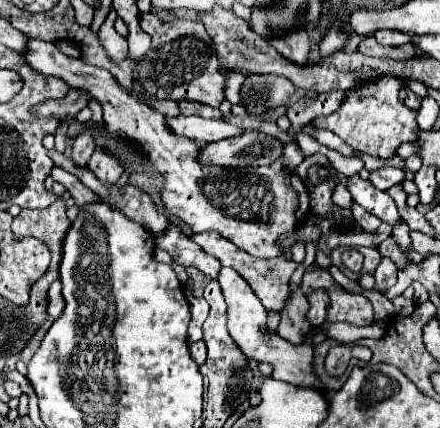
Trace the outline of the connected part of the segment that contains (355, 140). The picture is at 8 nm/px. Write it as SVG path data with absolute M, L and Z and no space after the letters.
M387 76L373 80L369 84L361 84L355 90L349 92L349 98L339 106L337 112L329 116L319 116L313 120L317 128L331 130L337 134L341 140L345 140L353 150L365 152L375 158L391 158L395 156L395 150L403 142L413 142L419 136L419 126L417 126L417 112L409 110L399 102L399 92L405 86L401 80Z

